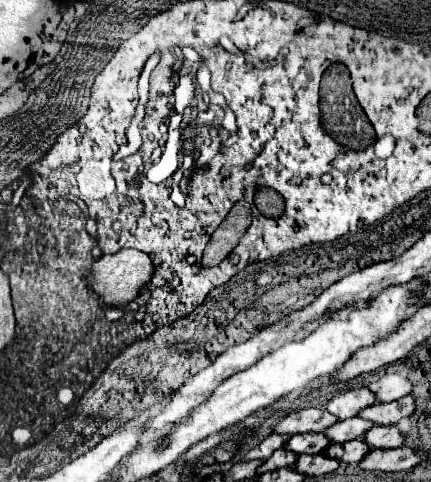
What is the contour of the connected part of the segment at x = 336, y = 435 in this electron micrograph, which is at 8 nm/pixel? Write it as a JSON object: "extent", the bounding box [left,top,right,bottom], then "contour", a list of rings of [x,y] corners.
{"extent":[324,416,374,442],"contour":[[[358,416],[354,418],[348,418],[348,420],[342,420],[342,422],[336,422],[334,426],[326,428],[324,434],[330,442],[348,442],[348,440],[354,440],[354,438],[362,438],[366,430],[370,430],[374,424],[370,424],[368,420],[362,420]]]}

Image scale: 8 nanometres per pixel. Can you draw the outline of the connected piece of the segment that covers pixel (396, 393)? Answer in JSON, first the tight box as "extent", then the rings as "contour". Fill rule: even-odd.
{"extent":[368,374,412,402],"contour":[[[386,374],[376,382],[368,384],[368,390],[376,396],[378,402],[392,402],[412,392],[412,384],[400,374]]]}

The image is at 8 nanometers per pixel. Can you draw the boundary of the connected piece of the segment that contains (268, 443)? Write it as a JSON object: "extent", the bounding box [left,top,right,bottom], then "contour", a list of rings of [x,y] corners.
{"extent":[244,434,288,460],"contour":[[[270,434],[270,436],[266,436],[256,448],[252,448],[252,450],[248,450],[246,454],[244,454],[244,460],[254,460],[254,458],[260,458],[260,460],[266,460],[266,458],[270,458],[270,454],[274,452],[274,450],[278,450],[278,448],[282,448],[282,444],[288,440],[288,436],[284,434]]]}

